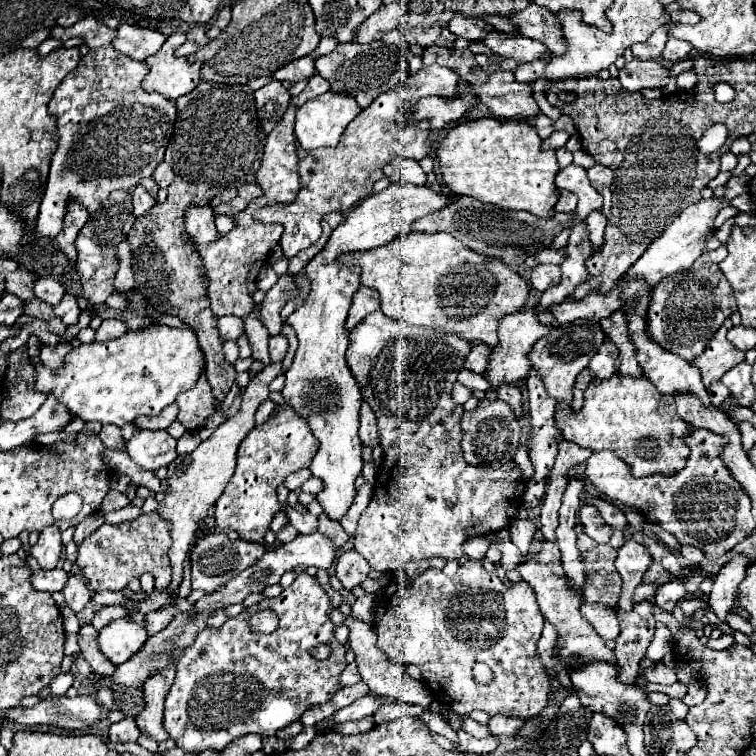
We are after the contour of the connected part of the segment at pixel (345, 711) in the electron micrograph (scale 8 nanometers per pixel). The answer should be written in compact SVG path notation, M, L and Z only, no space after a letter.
M368 692L368 694L360 696L360 698L356 698L350 706L336 710L336 712L332 714L334 724L348 722L348 720L360 720L360 718L372 716L382 704L384 704L384 698L382 698L382 696L376 696L376 694Z

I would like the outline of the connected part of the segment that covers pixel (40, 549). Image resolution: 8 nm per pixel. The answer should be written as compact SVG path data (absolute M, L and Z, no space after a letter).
M48 526L46 530L42 530L30 554L38 560L42 570L54 570L62 558L62 542L58 526Z

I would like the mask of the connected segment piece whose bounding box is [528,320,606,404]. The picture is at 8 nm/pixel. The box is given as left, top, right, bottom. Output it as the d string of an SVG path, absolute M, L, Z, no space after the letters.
M578 320L566 326L558 326L550 330L548 336L540 338L532 350L528 352L528 360L532 364L532 370L536 370L538 376L542 376L542 384L546 388L546 394L556 400L556 404L570 404L572 398L572 386L578 372L582 372L590 358L598 352L602 342L606 340L602 326L592 320Z

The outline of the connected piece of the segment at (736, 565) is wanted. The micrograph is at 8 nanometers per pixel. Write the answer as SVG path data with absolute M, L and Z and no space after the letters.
M736 556L728 564L724 564L724 568L718 572L718 576L714 580L712 592L708 596L708 604L720 622L724 622L730 612L730 602L734 600L734 590L738 588L738 582L742 582L742 574L746 574L748 564L750 564L750 560L746 556Z

